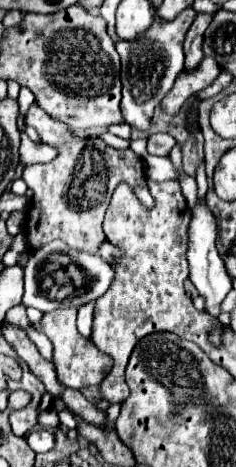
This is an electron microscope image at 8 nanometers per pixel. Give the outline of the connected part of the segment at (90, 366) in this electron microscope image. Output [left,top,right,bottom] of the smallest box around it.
[31,309,113,389]

